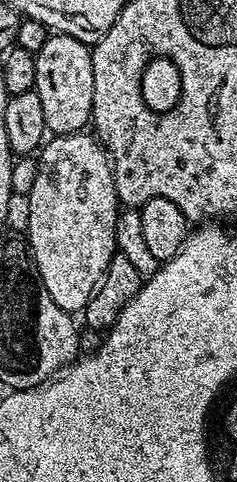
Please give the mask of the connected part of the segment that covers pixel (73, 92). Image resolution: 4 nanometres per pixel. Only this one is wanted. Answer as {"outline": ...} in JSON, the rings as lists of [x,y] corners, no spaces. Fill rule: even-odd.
{"outline":[[[49,35],[46,46],[35,52],[36,87],[42,98],[42,115],[46,118],[48,132],[65,136],[89,127],[94,102],[94,66],[92,48],[78,42],[78,38]]]}

